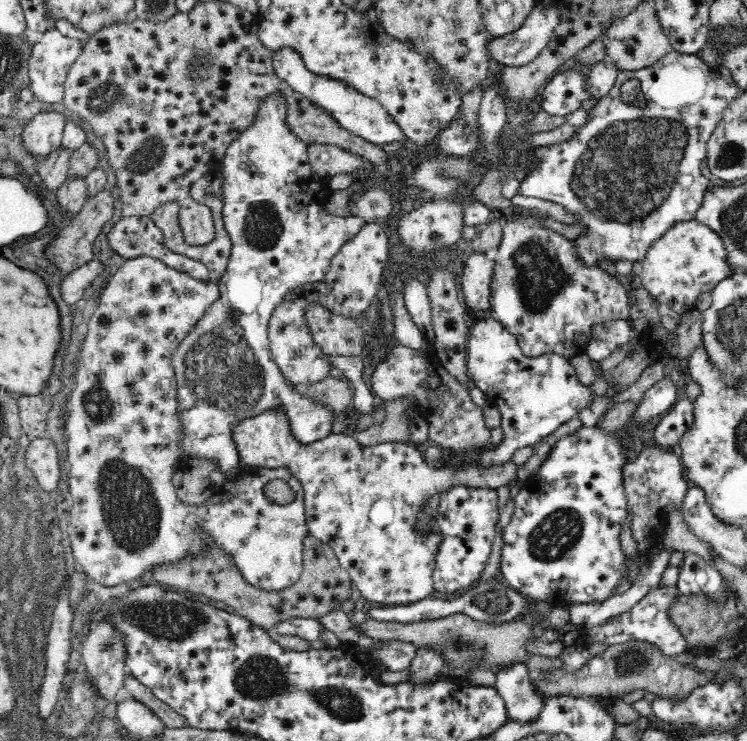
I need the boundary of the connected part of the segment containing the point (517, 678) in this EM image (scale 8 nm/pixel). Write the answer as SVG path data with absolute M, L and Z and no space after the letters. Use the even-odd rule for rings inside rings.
M522 664L498 670L496 674L495 688L505 701L507 716L518 719L520 723L534 719L542 706L543 698L534 693L529 674Z

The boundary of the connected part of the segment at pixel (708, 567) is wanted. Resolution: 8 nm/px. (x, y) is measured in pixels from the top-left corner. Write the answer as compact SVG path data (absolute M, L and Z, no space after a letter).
M682 552L682 562L678 568L678 593L694 593L700 590L716 592L720 584L716 580L719 575L716 566L697 552Z

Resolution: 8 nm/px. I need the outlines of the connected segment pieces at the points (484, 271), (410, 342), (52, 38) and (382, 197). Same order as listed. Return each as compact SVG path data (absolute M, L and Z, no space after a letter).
M479 250L470 252L464 261L461 278L465 306L470 313L489 312L497 260L488 258L486 251Z
M390 292L391 306L393 307L393 324L395 324L395 338L397 342L406 348L410 348L416 353L420 353L420 357L428 359L430 346L423 341L420 329L417 324L411 319L411 314L407 311L404 305L402 295Z
M54 28L43 31L42 38L33 46L32 56L29 60L30 80L32 80L32 90L44 103L62 102L64 78L81 53L84 42L81 38L62 34L57 28Z
M381 187L365 191L356 202L350 204L351 214L359 214L368 222L380 223L391 212L390 194Z

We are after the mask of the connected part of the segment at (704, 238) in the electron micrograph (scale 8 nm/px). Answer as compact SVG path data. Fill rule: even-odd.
M694 218L676 223L663 237L649 246L638 284L646 287L660 304L667 303L682 318L696 308L700 294L713 289L716 283L729 276L726 253L720 238Z

